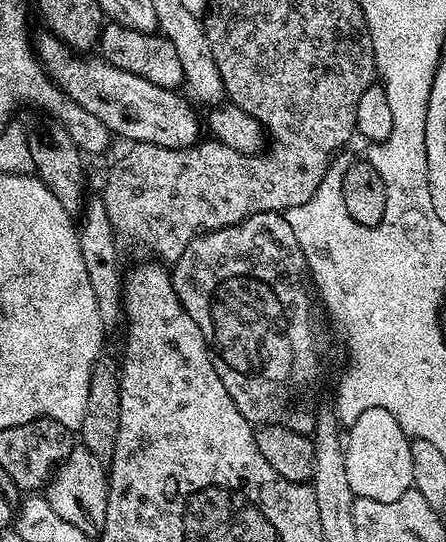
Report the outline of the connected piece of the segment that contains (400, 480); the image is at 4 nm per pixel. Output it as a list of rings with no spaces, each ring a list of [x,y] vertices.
[[[369,408],[368,411],[361,412],[354,424],[348,427],[344,454],[349,488],[353,490],[356,497],[378,500],[381,503],[395,503],[407,490],[412,489],[413,458],[410,437],[404,432],[394,416],[383,408]]]

